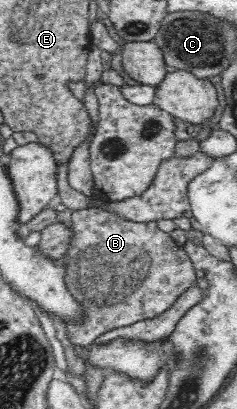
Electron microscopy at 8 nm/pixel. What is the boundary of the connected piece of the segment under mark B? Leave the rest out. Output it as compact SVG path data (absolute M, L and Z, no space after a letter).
M84 207L71 213L74 242L61 260L66 260L66 282L75 299L86 307L86 323L75 326L75 344L93 344L108 331L125 327L138 321L148 320L169 311L183 291L196 281L193 262L169 233L157 228L156 222L137 223L119 215L111 208Z

